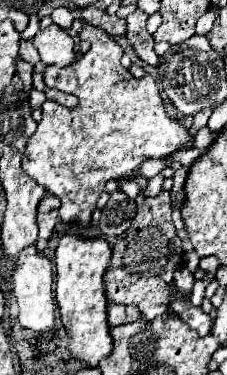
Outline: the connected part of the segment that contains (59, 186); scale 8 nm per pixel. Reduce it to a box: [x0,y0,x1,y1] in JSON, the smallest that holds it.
[23,23,193,223]

